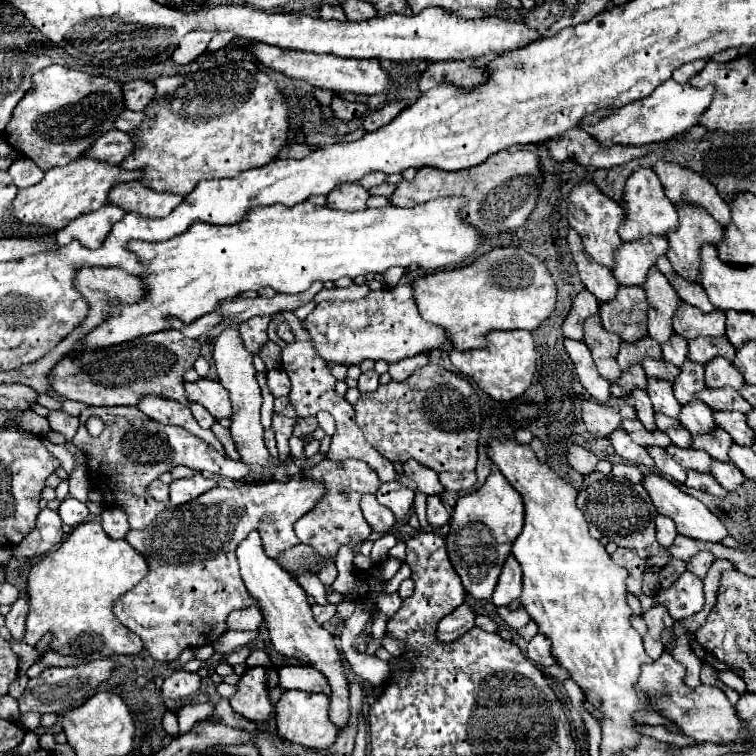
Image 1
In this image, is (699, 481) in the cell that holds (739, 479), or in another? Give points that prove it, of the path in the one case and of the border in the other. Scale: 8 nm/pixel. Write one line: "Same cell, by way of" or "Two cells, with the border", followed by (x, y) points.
Two cells, with the border (711, 473), (713, 475), (713, 478), (715, 478), (715, 480), (717, 480), (717, 482), (719, 482), (719, 484), (728, 493)

